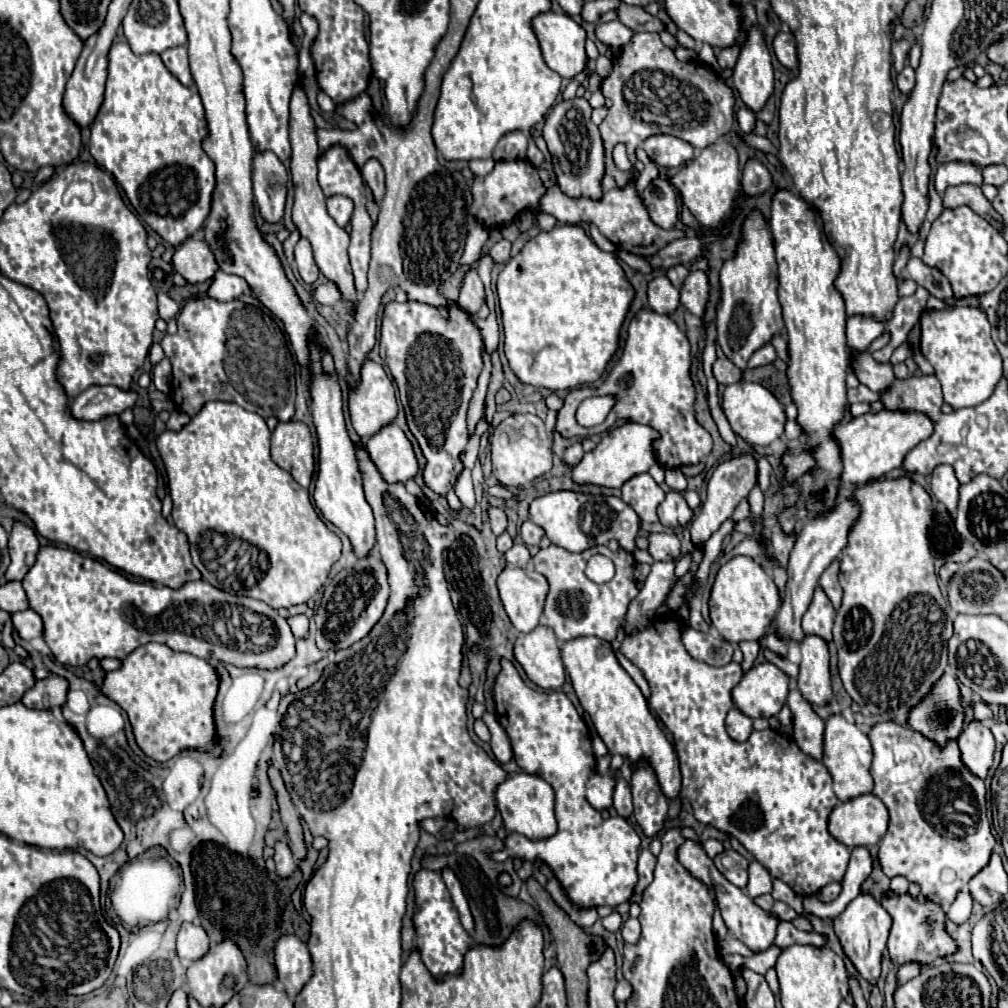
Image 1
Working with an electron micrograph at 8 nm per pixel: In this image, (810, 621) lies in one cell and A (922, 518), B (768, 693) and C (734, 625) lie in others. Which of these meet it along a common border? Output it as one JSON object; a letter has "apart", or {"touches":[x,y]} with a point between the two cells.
{"A":{"touches":[833,624]},"B":"apart","C":"apart"}

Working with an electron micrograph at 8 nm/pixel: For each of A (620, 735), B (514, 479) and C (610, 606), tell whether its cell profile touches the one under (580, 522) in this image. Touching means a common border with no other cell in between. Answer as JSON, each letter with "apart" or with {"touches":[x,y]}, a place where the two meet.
{"A":"apart","B":"apart","C":{"touches":[578,551]}}

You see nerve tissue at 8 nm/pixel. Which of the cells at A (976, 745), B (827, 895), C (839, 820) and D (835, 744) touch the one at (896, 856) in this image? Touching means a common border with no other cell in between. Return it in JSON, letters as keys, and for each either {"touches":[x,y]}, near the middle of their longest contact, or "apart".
{"A":{"touches":[963,762]},"B":"apart","C":{"touches":[888,814]},"D":{"touches":[871,761]}}

